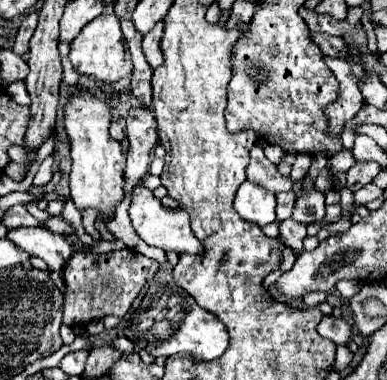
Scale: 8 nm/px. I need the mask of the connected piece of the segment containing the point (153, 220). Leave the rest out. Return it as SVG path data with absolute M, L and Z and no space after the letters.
M138 184L138 188L134 188L132 204L130 204L128 212L130 212L130 218L132 218L134 230L138 232L138 236L146 244L156 246L156 248L162 248L166 252L176 252L176 254L182 254L182 252L202 254L202 242L194 236L194 232L190 228L190 220L188 220L186 210L166 208L162 204L162 200L156 198L144 184Z

